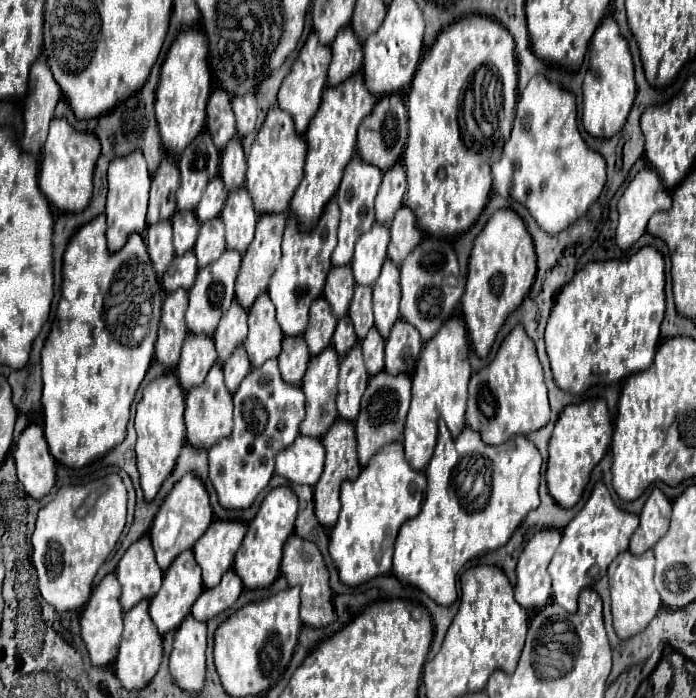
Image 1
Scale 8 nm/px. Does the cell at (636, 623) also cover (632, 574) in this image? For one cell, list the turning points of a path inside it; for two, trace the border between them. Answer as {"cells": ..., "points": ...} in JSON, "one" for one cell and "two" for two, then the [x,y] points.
{"cells":"one","points":[[632,620],[625,585]]}

